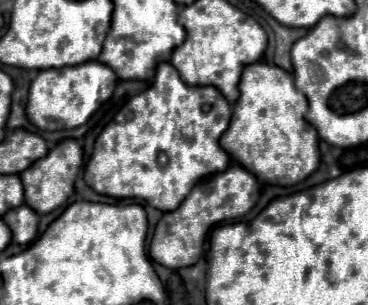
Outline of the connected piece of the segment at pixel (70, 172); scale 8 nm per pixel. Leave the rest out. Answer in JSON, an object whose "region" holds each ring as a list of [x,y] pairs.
{"region":[[[64,139],[54,149],[48,151],[46,157],[32,163],[24,173],[20,173],[20,179],[24,181],[24,195],[26,203],[36,209],[36,213],[44,215],[52,209],[60,207],[72,193],[74,193],[74,179],[78,175],[78,169],[82,165],[82,147],[76,139]]]}

